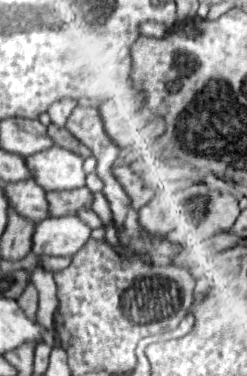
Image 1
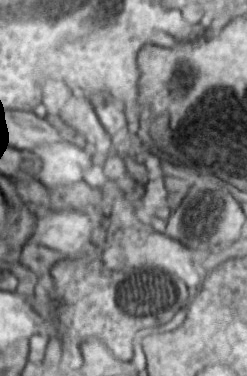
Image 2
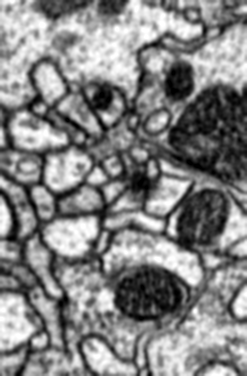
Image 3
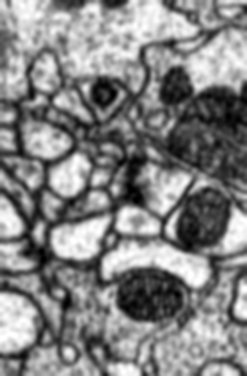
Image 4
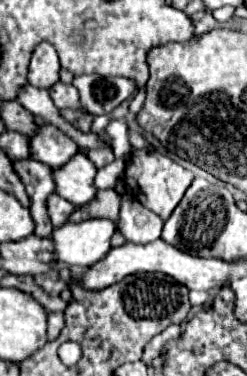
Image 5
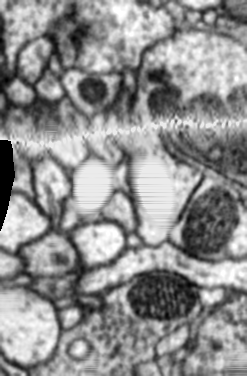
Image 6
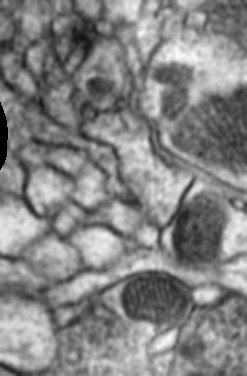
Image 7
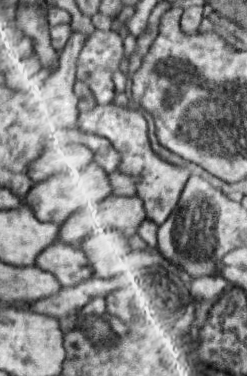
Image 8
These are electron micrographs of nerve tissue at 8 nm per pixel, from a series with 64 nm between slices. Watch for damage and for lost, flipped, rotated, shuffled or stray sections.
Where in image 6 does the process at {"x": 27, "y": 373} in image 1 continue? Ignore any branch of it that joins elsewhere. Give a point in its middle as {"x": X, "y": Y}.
{"x": 18, "y": 375}

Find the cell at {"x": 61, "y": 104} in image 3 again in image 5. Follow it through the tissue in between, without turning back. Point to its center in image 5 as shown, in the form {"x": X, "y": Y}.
{"x": 65, "y": 97}

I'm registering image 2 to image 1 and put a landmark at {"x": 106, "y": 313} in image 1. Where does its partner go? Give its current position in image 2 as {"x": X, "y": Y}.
{"x": 101, "y": 305}

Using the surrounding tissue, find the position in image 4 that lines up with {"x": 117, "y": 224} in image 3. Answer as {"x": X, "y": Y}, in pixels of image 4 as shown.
{"x": 117, "y": 224}

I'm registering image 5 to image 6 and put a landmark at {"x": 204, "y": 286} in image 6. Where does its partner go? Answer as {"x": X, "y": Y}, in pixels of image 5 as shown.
{"x": 195, "y": 287}

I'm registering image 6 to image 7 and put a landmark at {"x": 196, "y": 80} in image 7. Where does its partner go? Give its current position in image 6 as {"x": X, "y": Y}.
{"x": 187, "y": 81}

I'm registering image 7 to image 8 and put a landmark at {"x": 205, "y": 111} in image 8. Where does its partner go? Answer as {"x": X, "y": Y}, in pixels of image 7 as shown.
{"x": 208, "y": 117}

